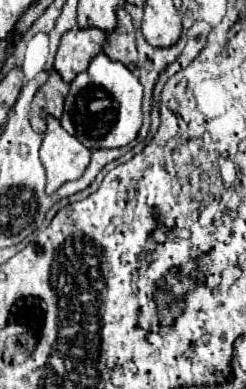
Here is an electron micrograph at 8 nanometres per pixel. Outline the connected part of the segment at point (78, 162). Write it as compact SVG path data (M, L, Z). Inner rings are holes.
M52 115L46 117L48 129L40 147L40 161L46 167L48 183L46 193L52 195L58 187L68 181L80 179L90 163L90 151L72 135L68 135L60 121Z

